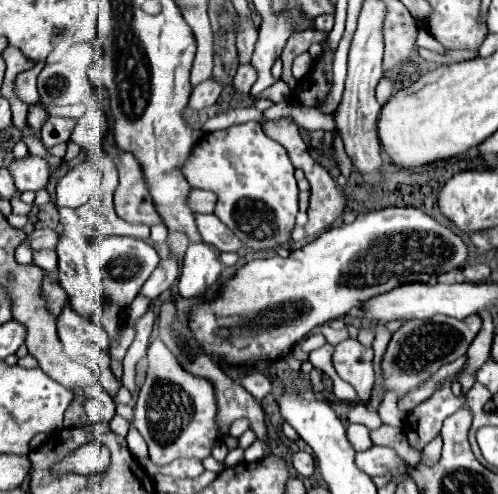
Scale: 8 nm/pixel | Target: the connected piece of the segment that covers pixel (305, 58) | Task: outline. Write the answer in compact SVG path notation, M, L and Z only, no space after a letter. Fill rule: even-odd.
M304 52L304 54L300 54L298 58L296 58L296 62L294 62L294 78L296 80L302 80L302 76L310 70L310 66L312 66L312 56L308 54L308 52Z

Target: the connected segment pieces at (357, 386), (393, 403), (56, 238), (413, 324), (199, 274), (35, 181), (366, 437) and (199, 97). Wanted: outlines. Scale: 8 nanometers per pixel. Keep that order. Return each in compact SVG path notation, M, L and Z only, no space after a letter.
M348 338L334 346L332 354L334 368L338 376L350 382L360 398L362 404L370 400L372 384L374 384L374 370L372 370L372 350L364 348L358 340Z
M388 392L380 404L380 418L384 424L404 424L406 414L402 414L398 410L398 394L396 392Z
M44 228L44 230L34 230L32 234L28 234L30 246L32 250L40 250L40 248L56 248L60 242L60 234L56 234L56 230Z
M476 314L468 320L456 320L452 316L434 316L428 320L408 320L404 326L392 334L388 350L382 360L386 390L396 390L398 394L406 394L430 378L442 364L454 362L462 354L466 354L472 340L478 336L482 328L482 318Z
M208 244L200 246L188 246L184 262L182 262L182 274L178 280L178 290L184 298L200 298L208 292L210 286L216 284L222 272L222 262L216 262L216 248Z
M24 156L10 164L10 172L14 176L18 190L38 192L48 184L48 166L40 156Z
M350 424L348 430L346 430L346 436L348 436L348 442L352 444L352 448L356 452L364 451L366 448L373 446L370 430L364 425Z
M208 78L208 80L200 82L200 84L192 90L190 106L188 106L188 108L192 108L192 110L202 110L202 108L206 108L206 106L212 106L212 104L218 100L218 96L222 94L222 88L224 88L224 86L222 86L218 80L214 80L214 78Z

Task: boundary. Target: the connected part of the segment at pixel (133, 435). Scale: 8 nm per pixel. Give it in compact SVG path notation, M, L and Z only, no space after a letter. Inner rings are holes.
M130 426L130 432L128 432L128 436L126 436L126 442L128 442L128 448L130 448L130 452L134 454L134 458L138 458L140 462L148 458L146 442L144 442L144 438L140 436L140 432L138 432L134 426Z

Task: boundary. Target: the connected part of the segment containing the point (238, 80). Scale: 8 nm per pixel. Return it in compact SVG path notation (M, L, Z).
M250 64L248 66L238 66L238 72L236 72L234 82L232 82L234 90L238 94L250 94L250 88L252 88L254 82L256 82L256 70Z

